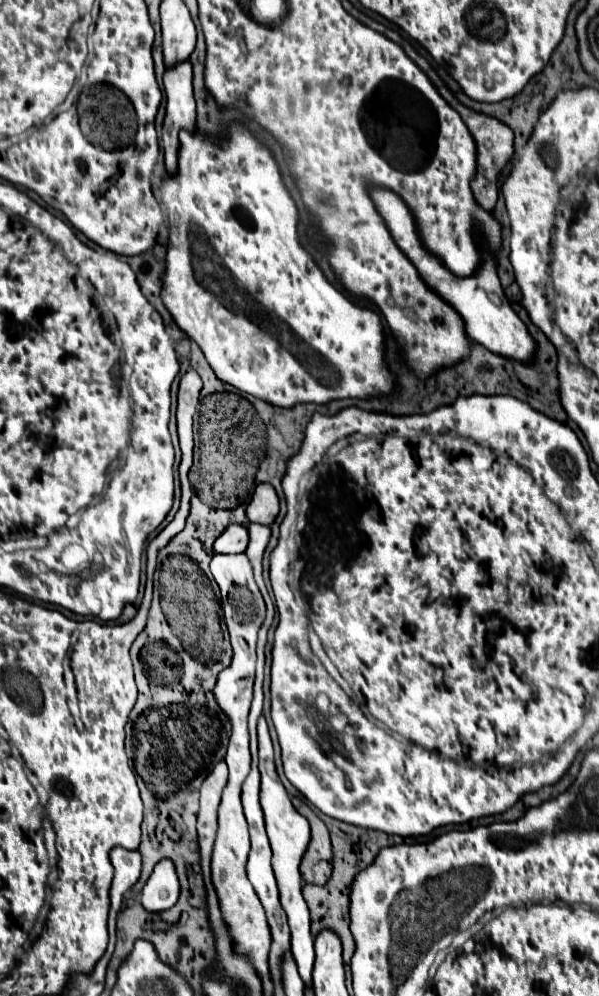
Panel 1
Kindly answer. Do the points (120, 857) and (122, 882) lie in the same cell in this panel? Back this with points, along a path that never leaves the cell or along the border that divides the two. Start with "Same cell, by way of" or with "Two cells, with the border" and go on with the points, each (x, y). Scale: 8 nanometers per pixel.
Same cell, by way of (122, 870)

